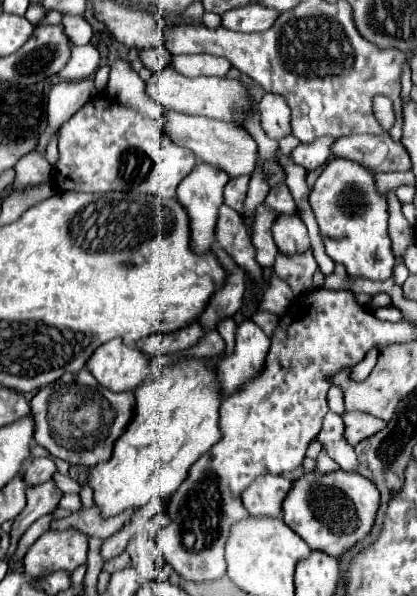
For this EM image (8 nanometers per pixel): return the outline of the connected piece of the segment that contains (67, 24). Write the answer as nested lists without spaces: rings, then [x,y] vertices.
[[[64,16],[62,26],[64,26],[64,32],[74,46],[90,44],[90,40],[94,36],[92,24],[88,22],[86,16]]]

